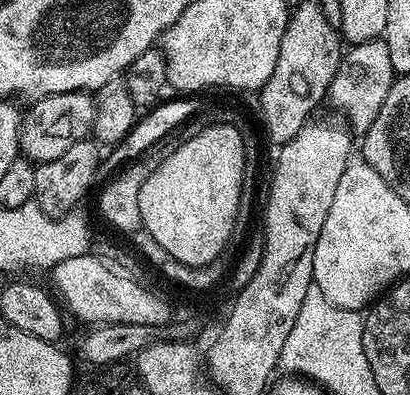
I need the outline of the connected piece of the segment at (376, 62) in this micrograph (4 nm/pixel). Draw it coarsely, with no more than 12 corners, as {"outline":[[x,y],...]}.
{"outline":[[384,40],[344,51],[328,97],[371,128],[394,81]]}

